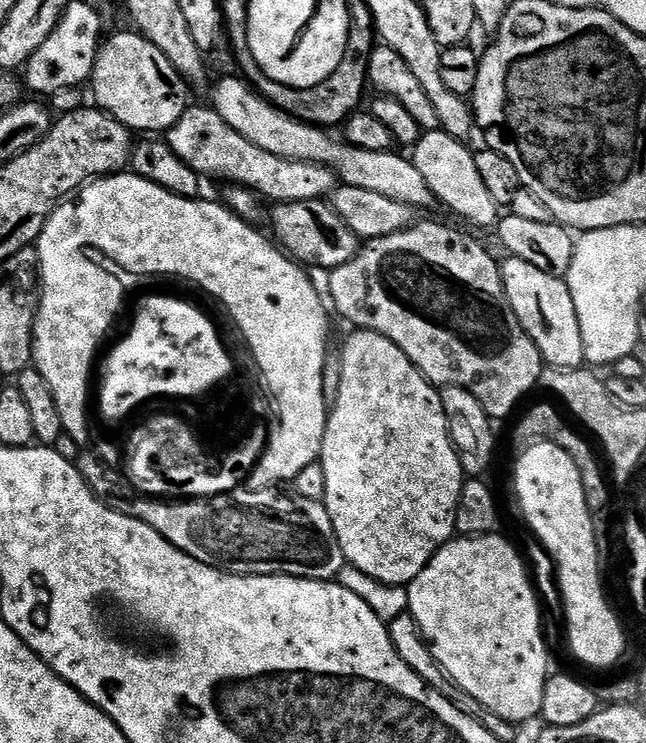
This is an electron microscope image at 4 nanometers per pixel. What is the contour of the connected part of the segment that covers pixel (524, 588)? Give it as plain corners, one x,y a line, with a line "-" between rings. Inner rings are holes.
500,534
449,540
432,555
432,561
407,589
408,611
418,622
420,635
427,640
433,658
459,688
511,724
523,726
527,720
540,716
542,694
546,694
550,675
548,648
540,629
540,604
519,554

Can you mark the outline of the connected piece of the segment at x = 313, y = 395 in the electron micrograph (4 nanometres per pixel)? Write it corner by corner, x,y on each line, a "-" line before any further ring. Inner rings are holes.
125,170
91,181
79,189
71,202
61,203
46,222
43,237
34,245
40,256
38,280
42,291
38,296
32,359
42,378
52,378
58,384
58,372
64,368
56,366
56,376
52,376
54,358
66,358
70,364
74,364
72,348
76,344
86,348
96,344
100,333
113,330
119,311
126,311
132,304
132,324
140,324
140,316
144,316
144,308
148,308
152,296
168,298
162,296
164,284
180,286
201,283
206,290
211,288
214,296
221,296
227,301
240,330
244,330
250,338
250,376
254,376
254,366
262,367
264,374
270,377
272,390
284,412
284,436
276,436
276,448
271,448
263,468
258,468
259,472
252,472
244,484
247,491
261,492
260,484
265,488
276,488
283,485
280,484
283,480
295,481
296,476
306,470
306,466
319,461
330,411
322,394
322,370
330,355
330,308
322,292
320,297
319,290
312,285
311,278
307,276
309,273
297,261
285,255
271,239
268,241
262,233
256,232
260,230
241,220
223,203
211,204
203,200
175,196
154,182
-
138,290
145,292
146,300

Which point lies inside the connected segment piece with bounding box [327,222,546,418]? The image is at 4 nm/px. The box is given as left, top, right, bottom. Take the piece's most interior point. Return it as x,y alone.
437,294

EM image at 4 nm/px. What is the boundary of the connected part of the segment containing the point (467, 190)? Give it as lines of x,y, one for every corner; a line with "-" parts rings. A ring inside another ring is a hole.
442,131
424,132
410,152
413,166
426,180
426,186
437,201
441,200
450,211
480,228
491,229
497,223
498,205
490,198
490,190
478,175
478,166
473,149
468,149
461,141
450,138

